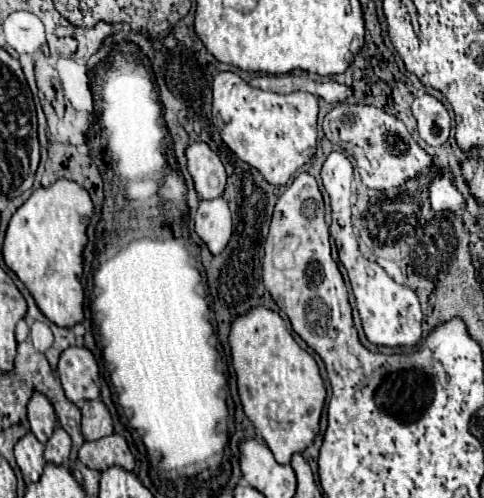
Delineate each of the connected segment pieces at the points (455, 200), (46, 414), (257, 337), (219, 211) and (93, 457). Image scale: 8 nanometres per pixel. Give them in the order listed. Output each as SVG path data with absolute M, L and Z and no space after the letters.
M446 171L440 179L430 181L430 203L434 211L452 211L452 213L462 213L464 209L464 199L456 191L450 173Z
M34 395L28 405L28 423L40 443L46 443L56 429L56 413L44 395Z
M266 307L250 309L232 323L232 365L238 375L238 393L246 417L274 453L276 461L290 465L294 453L302 453L320 431L320 415L326 387L318 365L288 333L282 317Z
M224 197L212 201L200 201L196 213L196 235L208 245L212 255L220 255L232 233L230 209Z
M108 435L98 441L84 443L80 453L80 461L96 471L106 471L110 467L122 467L126 471L132 471L134 467L134 455L130 453L126 439L122 435Z

